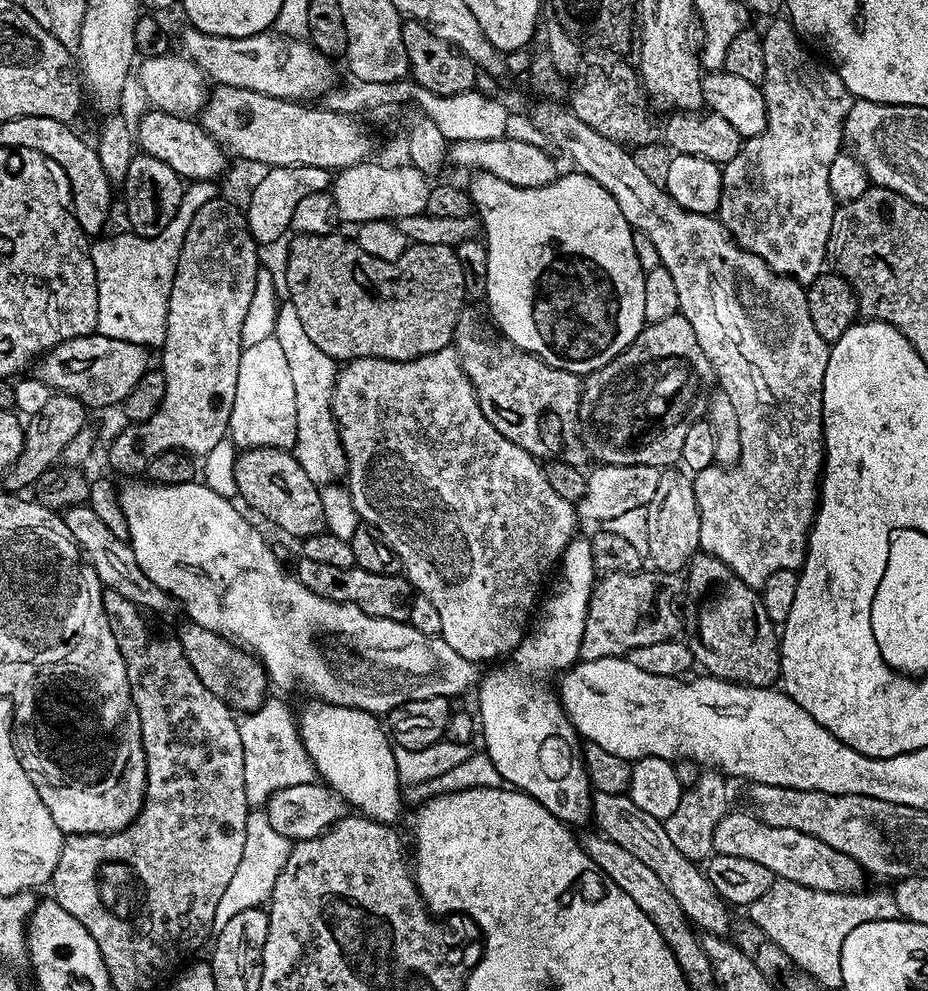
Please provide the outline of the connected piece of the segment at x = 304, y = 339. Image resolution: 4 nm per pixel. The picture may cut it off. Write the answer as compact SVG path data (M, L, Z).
M284 302L276 310L275 338L286 354L294 381L295 405L297 407L297 440L294 455L298 466L306 470L310 482L318 486L340 484L348 474L348 459L344 453L344 442L336 429L332 416L332 390L336 385L337 361L326 350L318 350L313 340L302 327L298 309L290 302Z

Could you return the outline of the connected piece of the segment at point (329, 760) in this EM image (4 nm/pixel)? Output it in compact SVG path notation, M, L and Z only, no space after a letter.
M308 702L301 712L298 712L298 727L300 738L306 746L306 754L316 767L317 777L327 784L332 791L337 792L344 799L345 805L352 804L357 813L367 816L370 820L377 820L380 824L389 826L397 822L396 815L400 812L400 796L402 800L402 788L398 783L396 775L396 756L390 737L382 727L375 715L363 712L357 708L347 708L337 704L326 704L323 702Z

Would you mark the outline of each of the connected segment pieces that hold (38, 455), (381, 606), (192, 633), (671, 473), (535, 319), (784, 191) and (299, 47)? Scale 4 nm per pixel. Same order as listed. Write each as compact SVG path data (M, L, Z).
M54 392L50 401L46 402L45 407L38 410L38 414L27 419L24 429L22 454L18 456L12 464L11 470L9 470L4 477L4 483L6 483L6 485L4 485L5 489L10 492L22 492L22 489L26 487L29 489L32 485L35 485L38 477L40 477L46 469L53 467L63 457L67 443L78 434L80 429L87 427L88 420L86 420L86 415L88 415L88 409L80 399L76 399L72 395Z
M303 558L297 561L294 575L302 582L302 586L306 586L306 590L339 604L358 606L371 616L407 621L408 605L412 603L414 589L403 575L374 574L370 570L362 570L355 566L351 568L326 566L322 562L310 562Z
M184 622L181 626L178 643L190 666L194 666L202 686L206 686L206 690L210 690L210 694L214 694L227 708L231 708L233 713L252 712L259 704L264 703L269 695L268 688L270 689L268 672L251 652L227 640L225 636L191 622Z
M673 466L661 471L658 478L658 491L648 503L646 514L646 534L648 535L647 559L652 559L651 567L658 572L683 573L687 569L692 557L697 555L700 547L700 515L694 498L693 477L687 471Z
M571 171L565 176L564 173L557 175L556 179L551 180L546 186L537 188L510 186L510 182L502 182L502 178L494 178L494 174L478 172L471 177L473 180L466 184L466 191L472 200L475 215L482 221L482 232L488 245L486 305L488 304L487 311L490 313L492 323L499 328L500 333L507 340L514 342L514 346L518 346L523 352L528 352L531 356L536 356L555 368L577 374L587 374L598 370L606 362L622 354L622 350L626 350L626 346L630 346L630 342L634 342L634 338L638 338L638 334L644 329L646 323L644 319L646 314L645 271L638 262L638 254L634 254L634 242L632 241L634 230L626 222L622 210L618 210L618 202L614 202L614 198L606 194L606 190L602 190L602 186L598 186L598 182L594 182L594 178L590 178L585 172Z
M776 18L769 24L772 25L766 30L763 29L762 32L764 37L764 53L766 54L766 74L764 75L764 82L762 85L764 101L766 102L766 126L764 127L764 133L762 133L762 135L747 137L747 139L741 143L738 154L734 154L734 158L730 158L730 162L723 165L723 172L721 174L721 202L718 211L718 219L720 223L724 225L724 229L741 248L745 248L747 252L754 254L758 258L762 258L762 262L766 262L774 271L779 272L780 275L790 276L793 280L797 280L800 284L807 286L811 284L812 281L818 279L826 268L830 226L832 225L832 219L838 207L838 202L833 198L832 191L830 190L830 166L834 162L834 158L841 155L844 120L850 114L850 110L854 103L854 97L852 92L842 82L839 71L837 71L835 67L827 68L826 65L819 64L819 62L800 45L801 37L798 35L796 29L793 28L791 20L787 18Z
M191 26L185 29L180 36L184 43L183 55L191 59L209 81L217 85L238 86L258 94L297 102L311 101L311 96L320 96L328 87L333 87L329 57L316 51L311 43L304 40L292 40L279 34L230 38L206 34Z

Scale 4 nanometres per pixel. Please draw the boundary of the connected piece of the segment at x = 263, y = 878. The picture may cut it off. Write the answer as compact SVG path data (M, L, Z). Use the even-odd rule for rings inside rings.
M260 810L249 811L246 818L246 846L242 846L242 862L238 862L238 870L234 870L234 878L230 878L230 886L226 886L226 894L222 894L222 902L218 902L218 910L214 914L213 929L219 930L234 918L234 914L242 914L242 910L259 908L267 905L274 882L286 866L286 858L290 854L293 841L286 839L274 826L270 826L267 815Z

